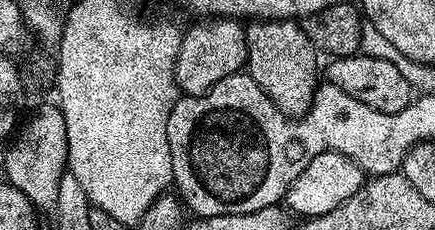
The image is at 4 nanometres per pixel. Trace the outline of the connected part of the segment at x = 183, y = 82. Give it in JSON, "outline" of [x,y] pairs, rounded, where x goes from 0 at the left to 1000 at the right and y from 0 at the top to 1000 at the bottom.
{"outline":[[[480,74],[453,91],[437,135],[416,157],[411,248],[402,265],[402,335],[409,383],[428,413],[464,413],[503,352],[547,322],[568,274],[563,117],[543,83]]]}

